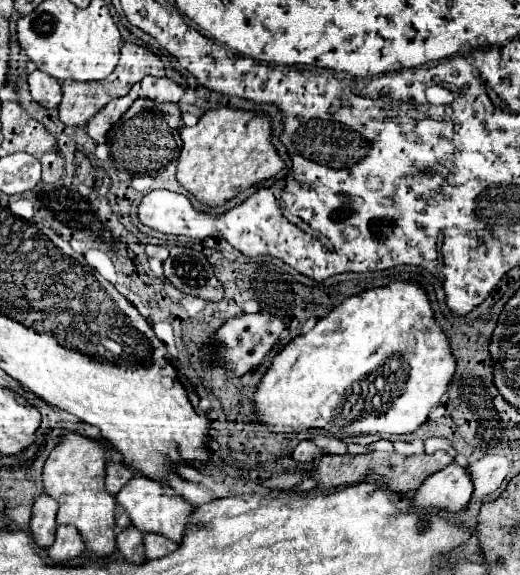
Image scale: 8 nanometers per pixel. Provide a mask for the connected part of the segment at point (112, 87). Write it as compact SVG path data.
M124 44L120 62L106 80L102 80L102 82L72 82L72 80L66 80L62 84L64 98L58 104L58 118L66 126L86 126L86 122L90 122L90 118L94 118L94 114L98 114L98 110L102 110L102 106L106 106L110 100L114 100L118 96L126 96L136 82L142 82L144 76L162 78L164 76L162 60L142 46Z

